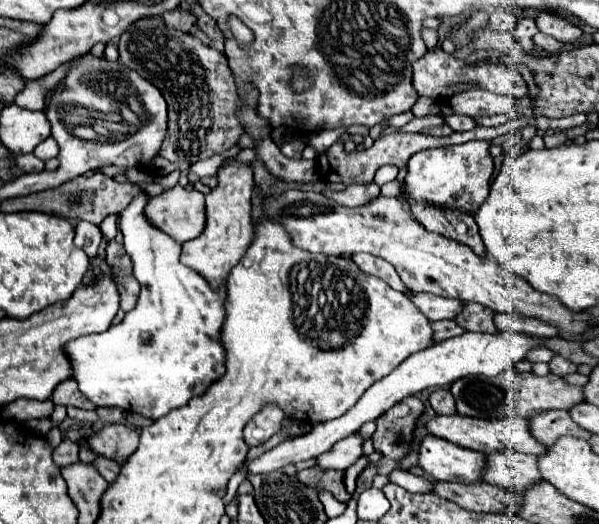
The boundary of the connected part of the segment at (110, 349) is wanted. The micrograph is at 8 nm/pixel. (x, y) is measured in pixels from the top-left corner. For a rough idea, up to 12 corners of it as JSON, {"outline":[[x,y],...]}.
{"outline":[[147,194],[119,214],[137,306],[65,346],[95,406],[157,420],[223,374],[225,284]]}

